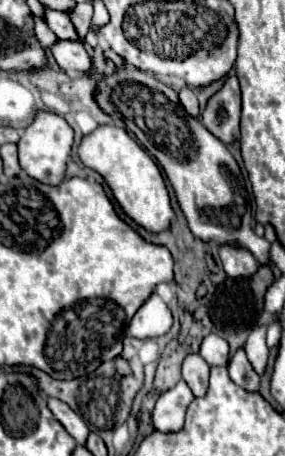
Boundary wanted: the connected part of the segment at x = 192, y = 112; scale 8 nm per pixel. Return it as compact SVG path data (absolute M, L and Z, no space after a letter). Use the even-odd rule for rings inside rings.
M184 87L184 89L180 89L178 95L180 95L180 103L182 103L182 107L186 109L186 113L188 113L190 117L198 117L200 109L198 109L198 99L196 99L194 91L188 89L188 87Z

